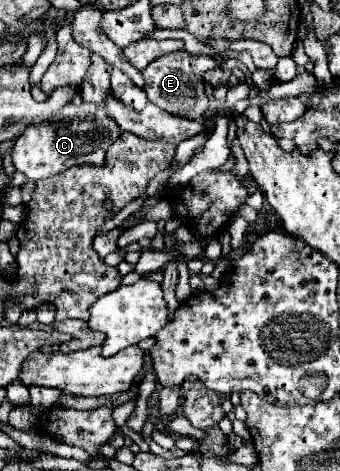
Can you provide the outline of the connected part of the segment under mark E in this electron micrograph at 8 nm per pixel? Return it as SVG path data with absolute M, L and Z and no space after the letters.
M186 50L180 52L170 52L168 56L160 56L160 60L154 60L148 68L142 70L142 76L146 80L146 94L148 100L156 106L160 106L162 110L176 114L176 116L184 116L184 118L192 118L198 120L202 118L204 110L208 106L200 106L196 102L200 102L204 86L202 86L202 74L206 70L214 70L218 68L220 62L214 56L206 56L206 54L188 54Z

